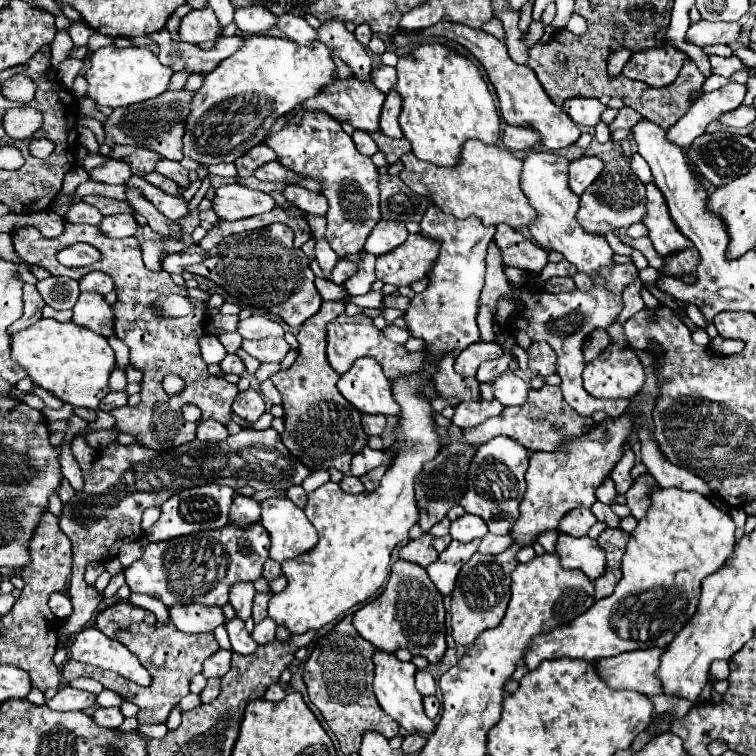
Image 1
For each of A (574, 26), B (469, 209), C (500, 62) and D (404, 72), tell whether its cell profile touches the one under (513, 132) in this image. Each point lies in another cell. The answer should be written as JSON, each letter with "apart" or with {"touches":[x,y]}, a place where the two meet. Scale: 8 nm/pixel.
{"A":"apart","B":{"touches":[505,148]},"C":{"touches":[527,128]},"D":{"touches":[500,134]}}

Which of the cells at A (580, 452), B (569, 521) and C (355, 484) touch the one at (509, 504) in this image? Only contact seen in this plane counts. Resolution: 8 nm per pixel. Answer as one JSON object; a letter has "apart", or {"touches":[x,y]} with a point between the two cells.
{"A":{"touches":[522,494]},"B":"apart","C":"apart"}

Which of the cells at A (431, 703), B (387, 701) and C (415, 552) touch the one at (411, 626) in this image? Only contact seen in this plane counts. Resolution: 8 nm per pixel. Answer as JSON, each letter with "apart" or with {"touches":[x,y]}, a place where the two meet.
{"A":"apart","B":{"touches":[385,650]},"C":{"touches":[413,562]}}

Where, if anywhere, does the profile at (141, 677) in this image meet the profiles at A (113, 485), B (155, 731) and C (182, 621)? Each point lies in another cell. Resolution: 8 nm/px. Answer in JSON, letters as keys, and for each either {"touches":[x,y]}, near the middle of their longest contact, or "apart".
{"A":{"touches":[81,629]},"B":"apart","C":"apart"}

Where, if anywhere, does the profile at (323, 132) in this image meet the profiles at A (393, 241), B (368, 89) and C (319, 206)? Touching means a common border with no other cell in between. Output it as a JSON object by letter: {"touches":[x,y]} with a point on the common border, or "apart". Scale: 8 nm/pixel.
{"A":{"touches":[370,233]},"B":{"touches":[309,112]},"C":{"touches":[327,202]}}

